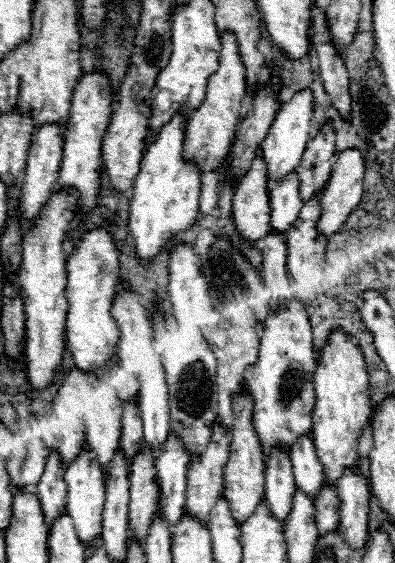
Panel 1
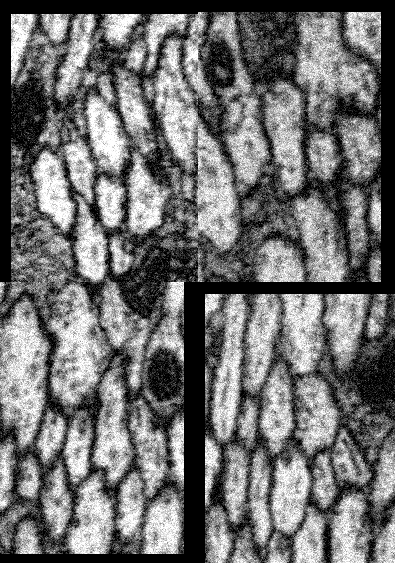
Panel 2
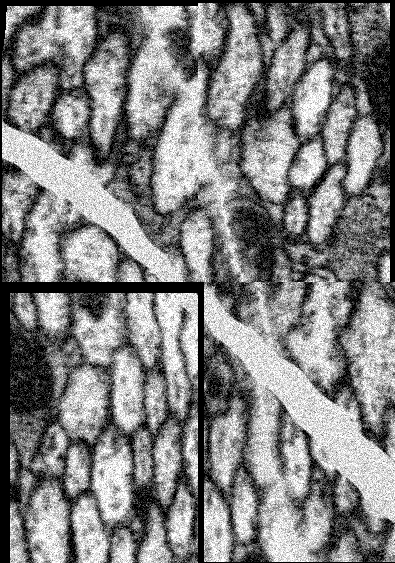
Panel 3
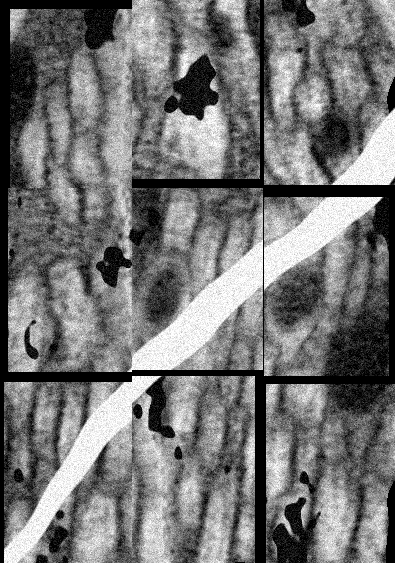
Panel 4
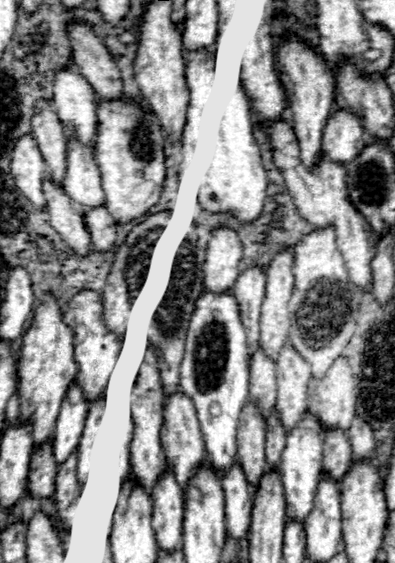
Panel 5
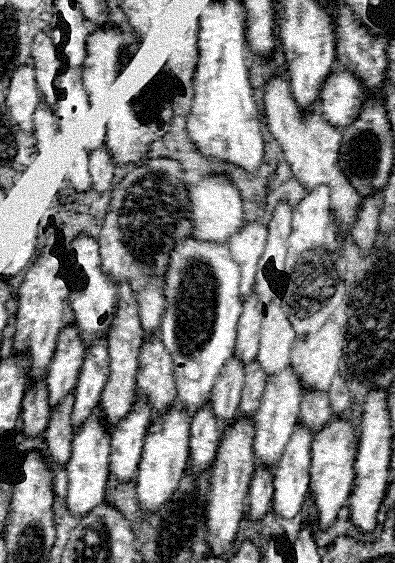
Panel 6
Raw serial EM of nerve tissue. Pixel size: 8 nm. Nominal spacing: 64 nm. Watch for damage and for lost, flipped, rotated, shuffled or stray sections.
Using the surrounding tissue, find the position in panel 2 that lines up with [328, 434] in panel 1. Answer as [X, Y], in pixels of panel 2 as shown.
[28, 416]

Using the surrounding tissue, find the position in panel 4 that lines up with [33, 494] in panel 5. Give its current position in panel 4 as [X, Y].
[14, 462]

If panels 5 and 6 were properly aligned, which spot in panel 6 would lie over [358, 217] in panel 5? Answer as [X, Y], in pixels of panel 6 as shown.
[348, 188]

